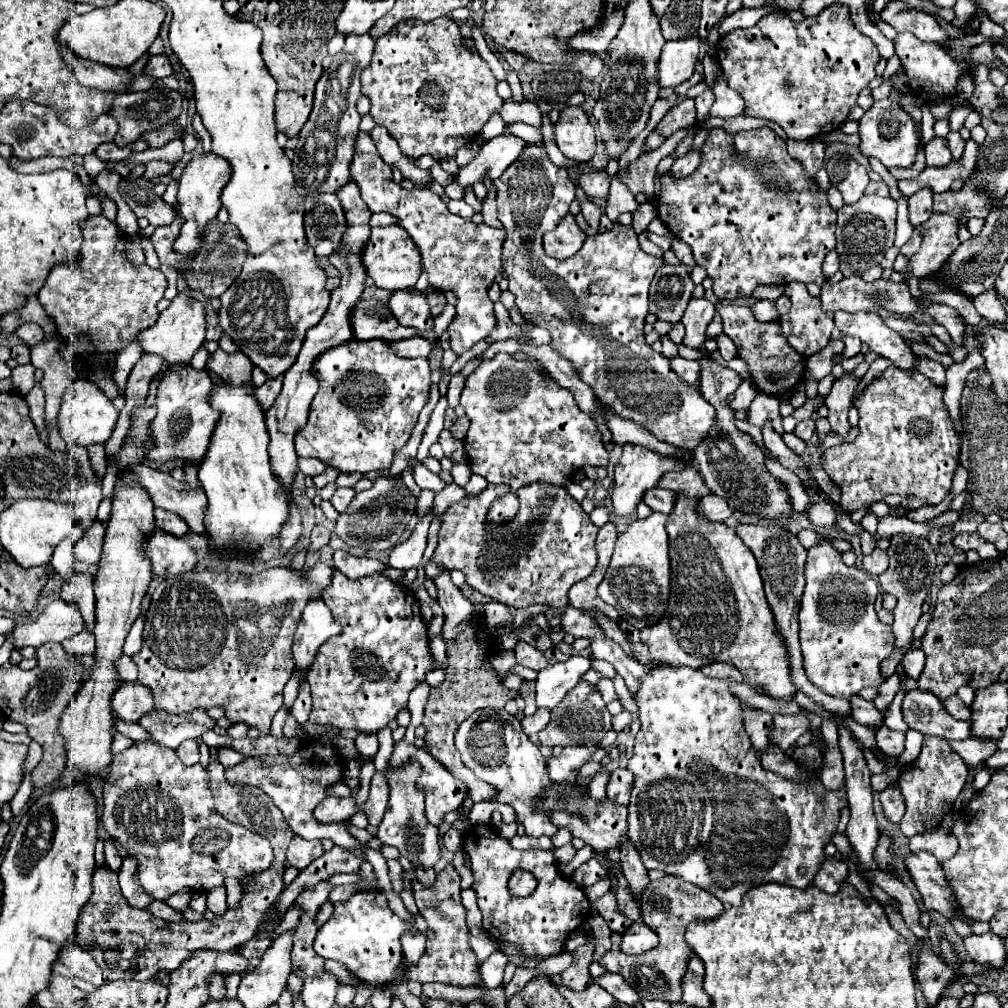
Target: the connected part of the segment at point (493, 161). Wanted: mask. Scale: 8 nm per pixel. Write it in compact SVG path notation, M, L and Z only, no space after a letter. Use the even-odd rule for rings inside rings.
M498 135L486 143L480 145L480 153L464 167L458 169L454 175L454 181L458 181L462 187L472 185L480 181L482 177L498 179L500 173L506 171L510 163L516 161L516 157L522 153L526 141L514 137L514 135Z

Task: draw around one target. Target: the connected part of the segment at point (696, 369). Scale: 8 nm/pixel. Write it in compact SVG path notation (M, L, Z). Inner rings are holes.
M680 355L670 357L668 361L672 365L672 371L676 371L676 375L682 381L686 381L692 387L698 387L698 379L700 379L700 363L698 361L688 361L688 359L680 357Z

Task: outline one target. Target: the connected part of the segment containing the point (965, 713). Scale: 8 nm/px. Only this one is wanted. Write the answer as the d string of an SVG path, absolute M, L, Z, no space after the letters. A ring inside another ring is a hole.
M950 697L950 699L946 699L944 703L944 709L948 709L948 713L952 715L952 717L956 717L956 719L964 719L964 721L968 721L968 717L972 717L972 709L970 707L966 707L962 701L960 701L960 697Z

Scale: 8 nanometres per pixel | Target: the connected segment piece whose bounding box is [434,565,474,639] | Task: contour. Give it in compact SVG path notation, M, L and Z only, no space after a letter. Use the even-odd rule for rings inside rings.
M438 565L438 569L442 571L442 575L438 575L434 579L436 583L436 589L438 589L438 601L444 609L444 617L446 617L446 623L444 623L444 637L446 639L452 639L456 635L456 627L458 623L462 621L468 621L472 619L472 603L458 591L458 587L452 583L450 579L450 571L448 567L444 565Z

